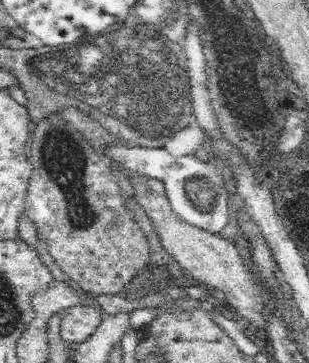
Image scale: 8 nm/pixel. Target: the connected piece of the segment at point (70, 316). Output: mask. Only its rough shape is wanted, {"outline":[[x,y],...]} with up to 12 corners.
{"outline":[[101,306],[61,312],[60,335],[71,346],[87,340],[105,316]]}

